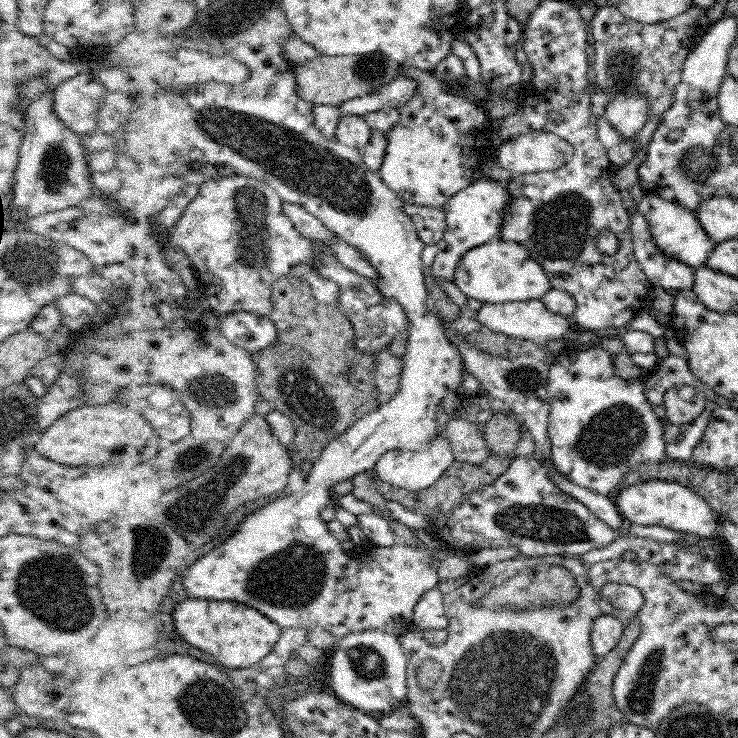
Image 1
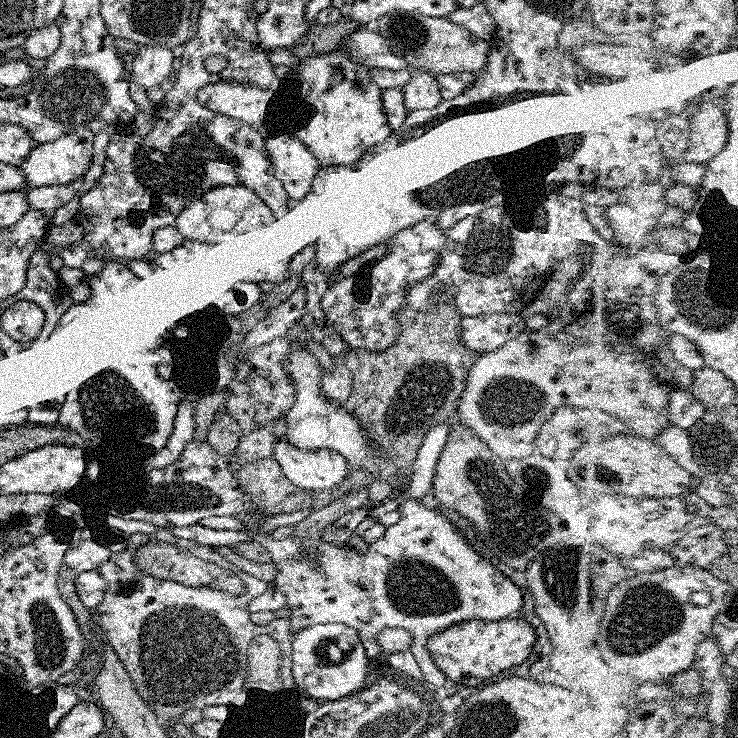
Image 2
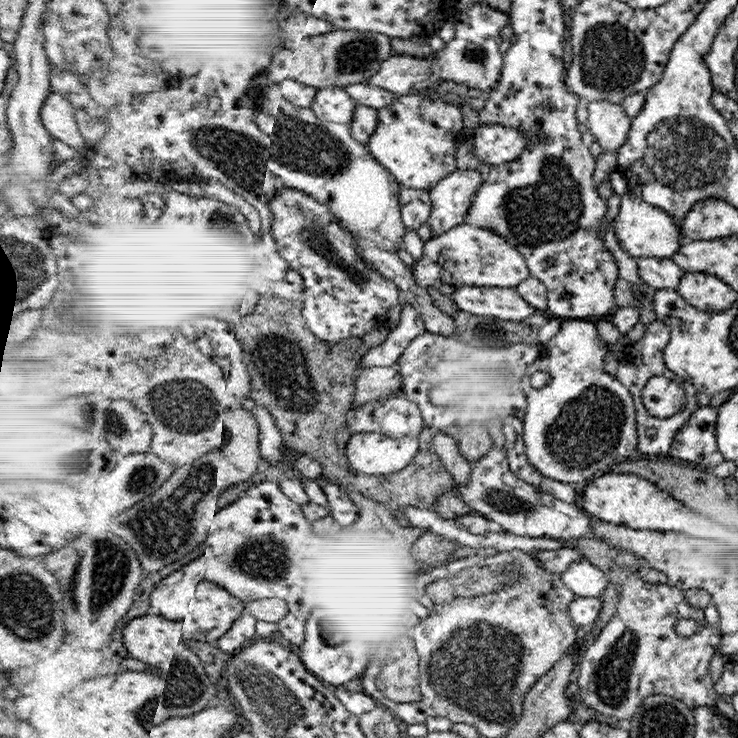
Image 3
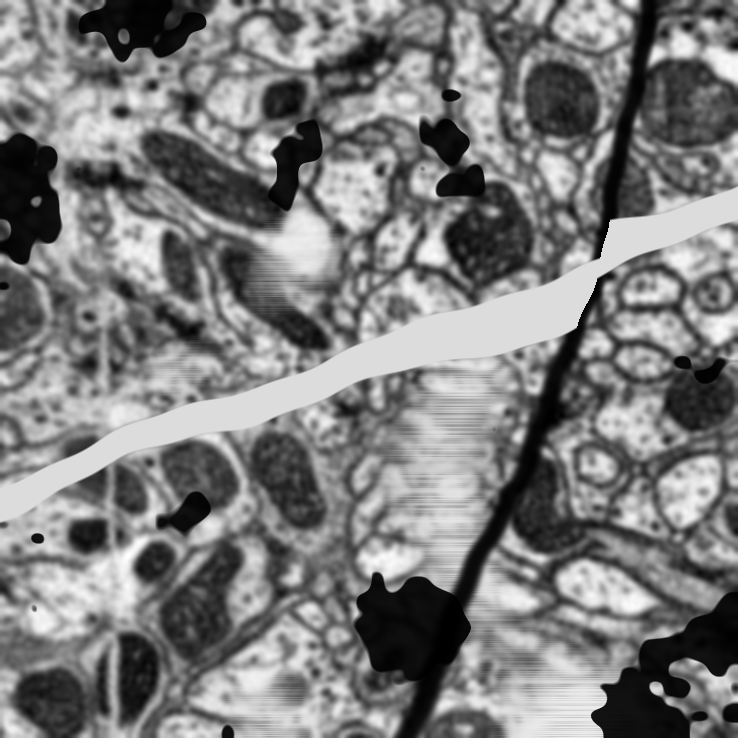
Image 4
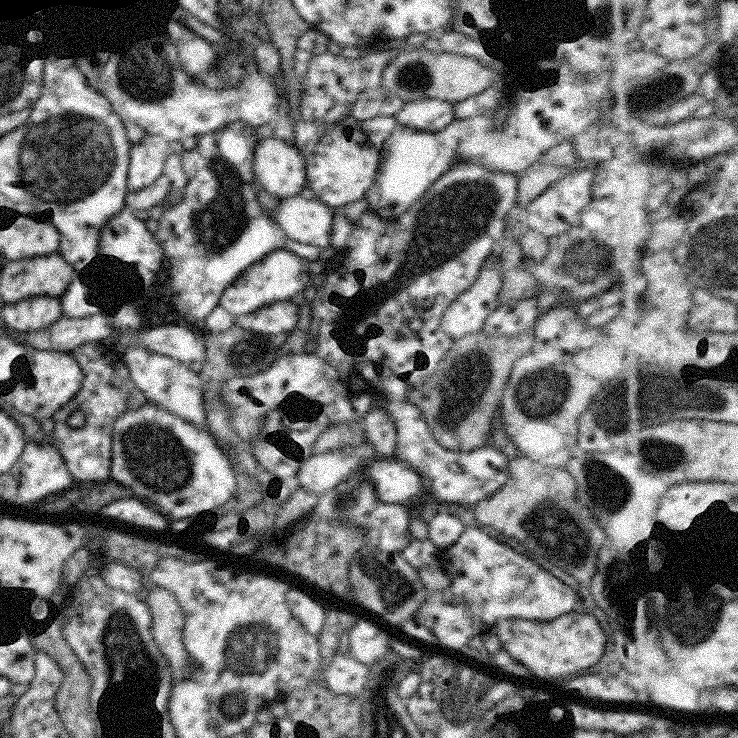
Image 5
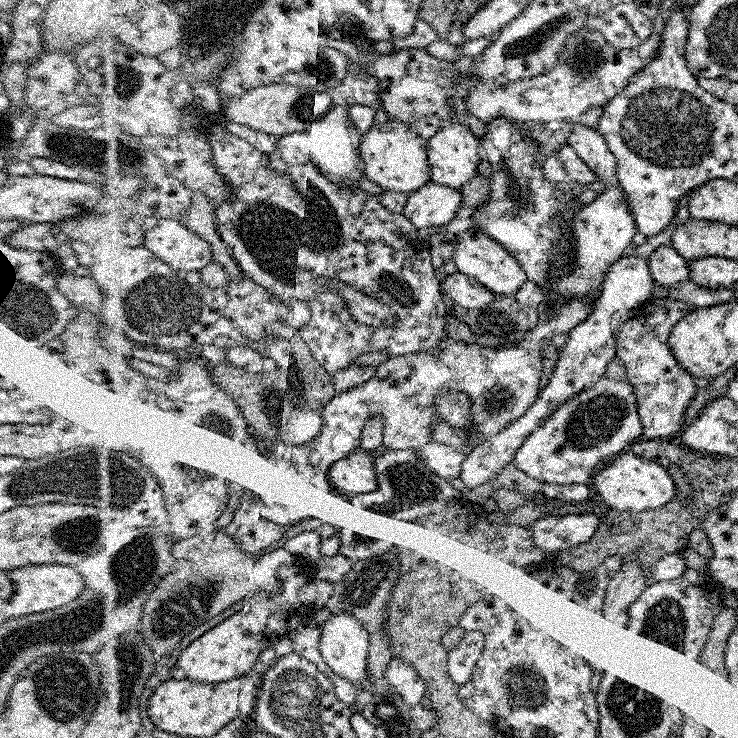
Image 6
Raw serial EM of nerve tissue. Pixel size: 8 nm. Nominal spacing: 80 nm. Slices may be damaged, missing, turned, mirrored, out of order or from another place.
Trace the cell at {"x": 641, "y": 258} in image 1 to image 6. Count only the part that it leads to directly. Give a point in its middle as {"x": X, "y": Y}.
{"x": 669, "y": 269}

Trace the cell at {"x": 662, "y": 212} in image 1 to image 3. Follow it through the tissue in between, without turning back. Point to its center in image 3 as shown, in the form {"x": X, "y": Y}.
{"x": 644, "y": 231}

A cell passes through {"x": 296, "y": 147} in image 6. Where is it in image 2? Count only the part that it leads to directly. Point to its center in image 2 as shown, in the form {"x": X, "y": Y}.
{"x": 419, "y": 91}

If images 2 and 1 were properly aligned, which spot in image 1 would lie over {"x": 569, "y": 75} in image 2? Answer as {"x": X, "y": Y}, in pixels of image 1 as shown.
{"x": 208, "y": 91}

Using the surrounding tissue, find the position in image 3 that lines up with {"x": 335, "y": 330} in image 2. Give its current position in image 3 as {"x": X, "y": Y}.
{"x": 375, "y": 321}

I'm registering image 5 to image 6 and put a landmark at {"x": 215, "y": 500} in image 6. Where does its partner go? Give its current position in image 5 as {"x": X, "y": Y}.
{"x": 525, "y": 435}

